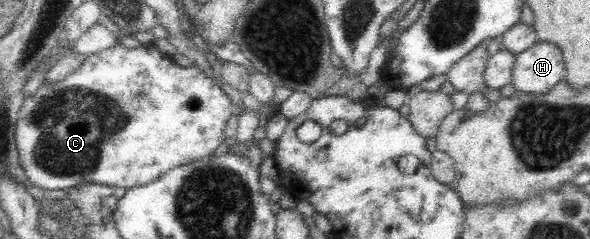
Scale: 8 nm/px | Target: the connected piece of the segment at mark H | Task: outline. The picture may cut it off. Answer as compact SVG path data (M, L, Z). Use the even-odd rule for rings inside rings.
M536 42L515 58L511 84L518 93L541 95L553 89L564 76L560 47Z

